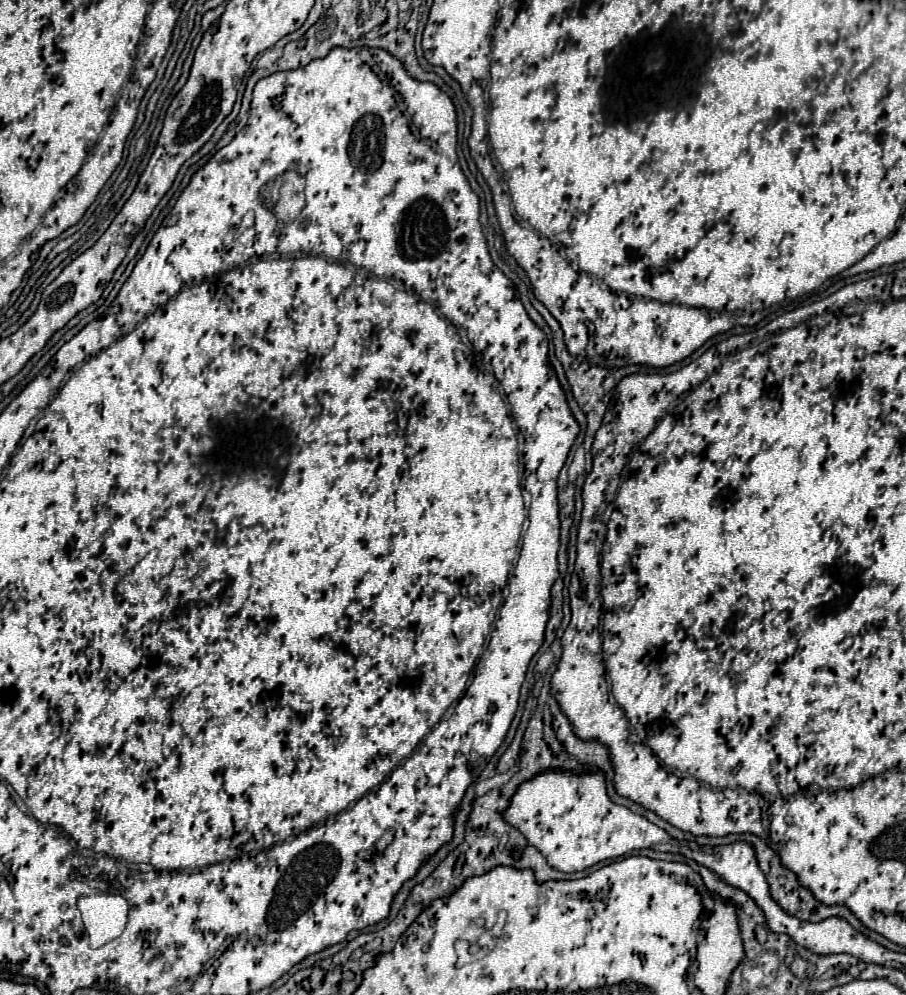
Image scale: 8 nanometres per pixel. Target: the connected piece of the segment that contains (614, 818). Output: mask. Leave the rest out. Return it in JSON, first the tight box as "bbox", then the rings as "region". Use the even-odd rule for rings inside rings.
{"bbox":[501,769,667,873],"region":[[[545,769],[517,787],[501,817],[519,829],[529,845],[545,855],[553,869],[563,873],[583,871],[599,861],[625,855],[633,849],[651,847],[653,843],[667,839],[663,829],[607,797],[605,779],[599,769],[583,769],[581,773]]]}

